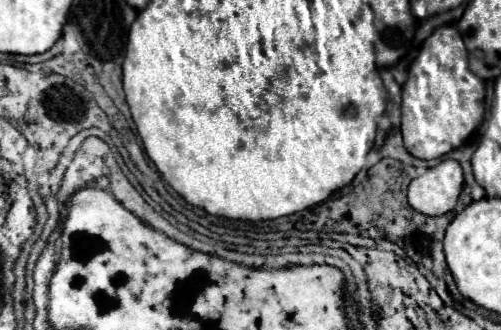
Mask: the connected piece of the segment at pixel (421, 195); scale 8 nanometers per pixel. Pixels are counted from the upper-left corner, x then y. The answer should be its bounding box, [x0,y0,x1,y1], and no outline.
[409,159,463,217]

